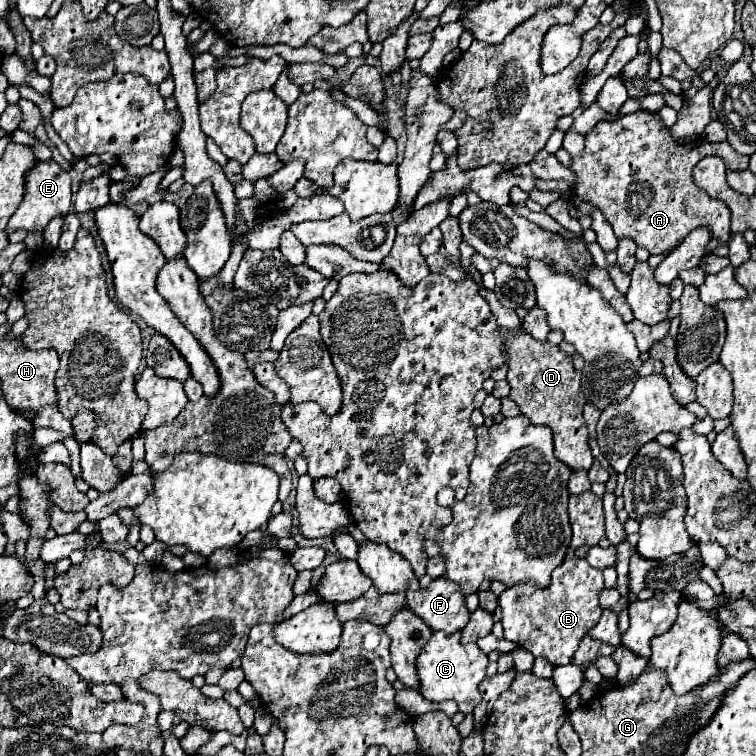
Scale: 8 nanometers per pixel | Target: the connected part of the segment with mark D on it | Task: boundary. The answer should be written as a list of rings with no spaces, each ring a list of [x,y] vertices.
[[[524,329],[520,333],[510,333],[506,339],[506,349],[508,349],[508,377],[506,381],[510,383],[512,391],[510,391],[510,399],[516,401],[516,405],[520,407],[522,415],[526,415],[530,419],[532,425],[546,425],[552,429],[554,433],[554,455],[566,463],[570,469],[590,469],[594,457],[588,445],[588,431],[586,431],[586,423],[582,417],[582,409],[584,409],[584,393],[580,391],[580,373],[574,371],[572,367],[572,355],[560,351],[558,345],[550,345],[548,341],[536,341],[532,339]]]

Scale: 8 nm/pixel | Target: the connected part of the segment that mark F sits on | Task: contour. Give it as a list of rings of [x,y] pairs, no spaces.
[[[446,577],[434,579],[428,587],[418,589],[418,591],[408,591],[408,605],[410,611],[414,611],[434,633],[444,631],[444,633],[454,633],[460,631],[470,617],[470,611],[466,607],[466,597],[460,593],[460,587],[454,581],[448,581]]]

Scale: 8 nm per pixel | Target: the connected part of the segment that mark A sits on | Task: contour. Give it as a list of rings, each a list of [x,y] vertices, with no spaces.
[[[640,111],[624,115],[614,123],[598,121],[586,135],[584,151],[572,157],[570,169],[576,175],[574,195],[602,211],[618,239],[634,239],[650,255],[672,251],[680,239],[698,227],[710,227],[714,239],[728,241],[732,235],[730,209],[726,203],[712,199],[692,179],[694,165],[708,155],[722,157],[734,171],[746,169],[750,161],[748,155],[736,153],[728,141],[674,141],[658,113]]]

